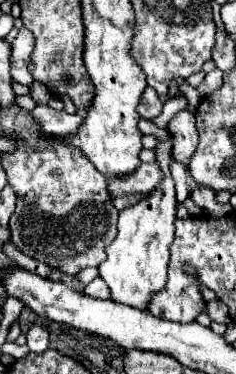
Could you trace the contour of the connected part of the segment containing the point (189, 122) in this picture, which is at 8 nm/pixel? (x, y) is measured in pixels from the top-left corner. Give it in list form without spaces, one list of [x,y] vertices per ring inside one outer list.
[[[178,113],[170,123],[168,131],[174,137],[174,159],[188,167],[188,161],[192,159],[192,153],[196,151],[198,145],[198,131],[194,125],[194,115],[192,113]]]

